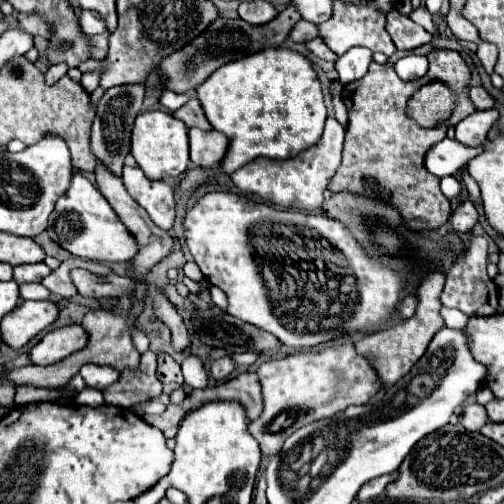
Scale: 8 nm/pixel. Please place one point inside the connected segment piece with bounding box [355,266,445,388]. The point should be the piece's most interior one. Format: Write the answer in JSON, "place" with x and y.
{"place":[393,351]}

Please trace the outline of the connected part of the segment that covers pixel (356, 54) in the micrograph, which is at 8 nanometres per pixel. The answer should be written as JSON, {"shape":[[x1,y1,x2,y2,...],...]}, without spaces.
{"shape":[[351,48,347,54,339,56,339,60,335,62,339,80,343,84,349,84,353,80,363,78,369,70,371,60,373,60,373,52,369,48]]}

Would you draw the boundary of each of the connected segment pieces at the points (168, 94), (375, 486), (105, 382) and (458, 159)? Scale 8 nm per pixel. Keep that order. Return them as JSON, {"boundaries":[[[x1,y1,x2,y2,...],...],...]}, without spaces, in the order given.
{"boundaries":[[[165,90,165,92,161,94,161,104,163,104,165,108,169,108,171,112,175,112,175,110,177,110,181,104,185,104,191,96,193,96,193,94,177,94,177,92]],[[393,472,393,474,385,474,385,478,373,478,373,482,365,482,365,486,359,490,357,494,357,500,359,502,369,502,373,500,375,496,379,496,387,484,395,482,399,478,399,472]],[[85,364,79,374,83,376,83,380,85,380,91,388,97,388,97,390,103,390,103,388,107,388,109,384,113,384,113,382,119,380,119,372,113,370,111,366]],[[443,138,441,142,437,142,435,146,431,146,425,154,425,168,435,174,437,178,445,178,445,176,453,176,455,172,463,170,467,166,467,162,477,156,483,148,469,148,465,144,459,144,455,140]]]}

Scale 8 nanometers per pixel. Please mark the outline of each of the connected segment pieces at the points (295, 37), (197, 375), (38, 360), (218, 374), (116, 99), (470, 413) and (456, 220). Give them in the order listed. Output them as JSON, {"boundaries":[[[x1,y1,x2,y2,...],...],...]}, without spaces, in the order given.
{"boundaries":[[[299,20,291,32,291,40,293,42,309,42,313,38,317,38,317,24,307,22,307,20]],[[187,354,185,360,181,362,181,368,183,368,183,378,185,378,187,386,197,386,197,388,207,386,207,374,205,374,205,368,197,356]],[[71,324,63,328,55,328,47,332,41,342,31,350,31,362,39,366,49,366,65,356,73,354,75,350,83,350,89,342,89,336,85,334,83,326]],[[225,356,225,358,215,360,213,366,211,366,211,374,213,374,215,380,223,380,223,378,229,376,233,370,235,370,235,362,231,360,231,356]],[[143,84,117,86,117,88,105,90,103,98,97,104,97,116,95,116,93,130,91,130,91,150,97,156,97,160,117,176,121,176,125,156,129,154,131,130,133,130,133,122,135,122,137,114,141,112,143,98,145,98,145,86]],[[473,402,473,404,467,404,467,406,463,408,463,412,461,412,461,416,459,416,459,422,465,426,465,430,469,430,469,432,479,432,481,426,485,426,485,424,489,422,489,418,487,418,485,408]],[[465,200,453,214,451,214,451,224,457,232,471,232,473,226,477,224,477,210,475,206]]]}

